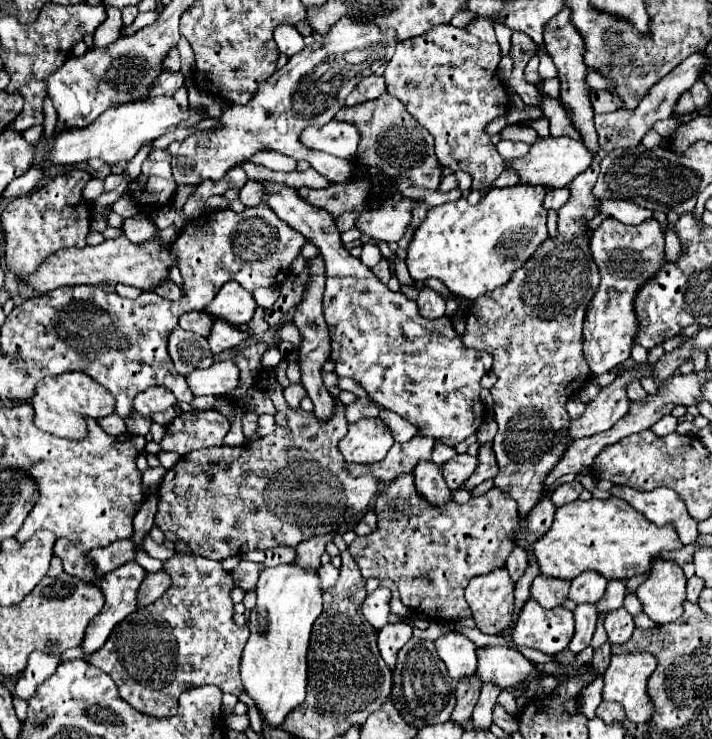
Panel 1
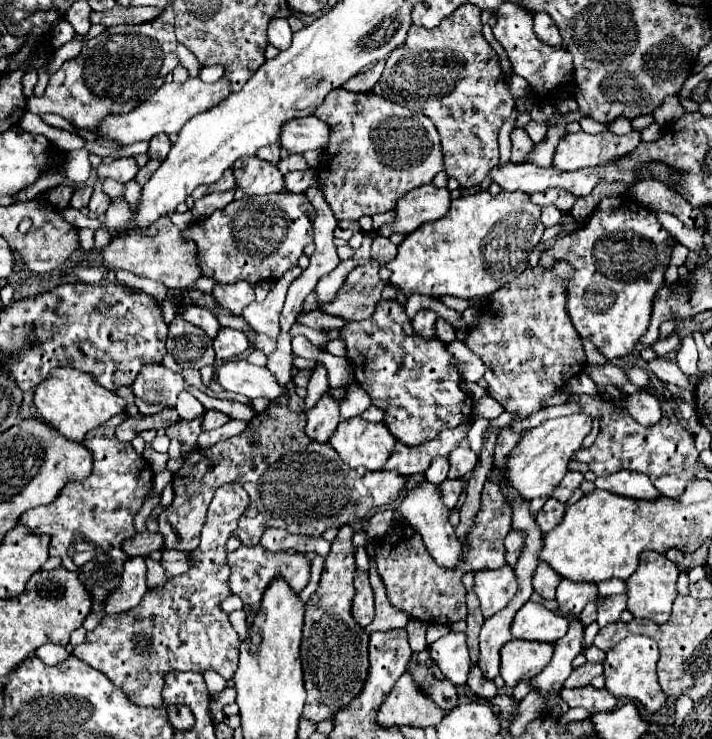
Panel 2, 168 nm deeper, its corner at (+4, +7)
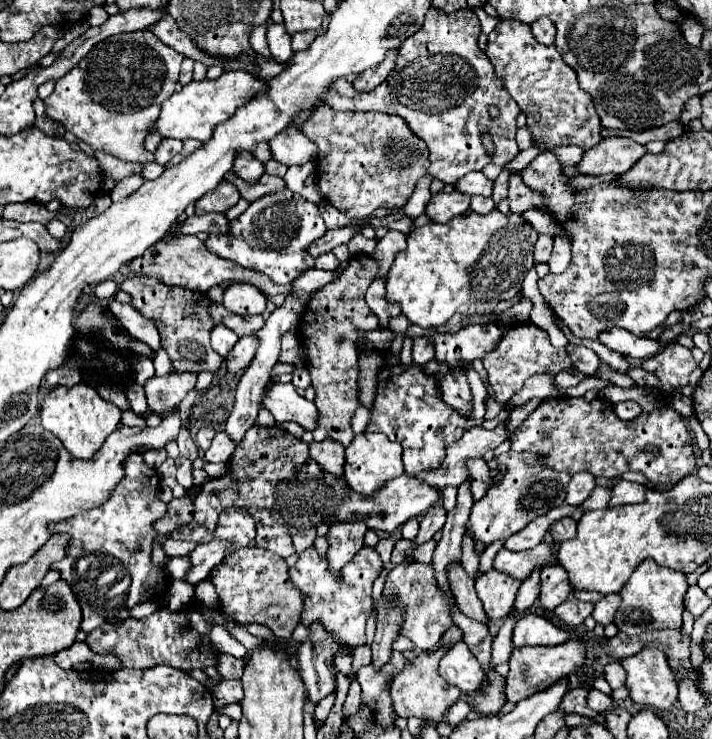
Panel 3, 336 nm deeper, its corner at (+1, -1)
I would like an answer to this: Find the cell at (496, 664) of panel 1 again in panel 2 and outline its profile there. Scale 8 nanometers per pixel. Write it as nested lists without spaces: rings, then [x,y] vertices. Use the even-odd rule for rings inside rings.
[[[510,640],[500,648],[500,676],[506,686],[516,686],[524,678],[536,676],[552,658],[554,644]]]

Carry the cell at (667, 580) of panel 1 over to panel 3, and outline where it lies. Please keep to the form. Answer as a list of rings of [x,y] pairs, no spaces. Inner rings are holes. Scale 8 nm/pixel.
[[[643,560],[639,568],[633,570],[629,580],[623,584],[619,596],[621,604],[617,608],[617,616],[613,624],[619,632],[629,636],[641,634],[645,630],[663,630],[663,628],[681,628],[681,614],[683,614],[683,596],[689,584],[683,572],[675,572],[671,568],[659,566],[655,560]]]

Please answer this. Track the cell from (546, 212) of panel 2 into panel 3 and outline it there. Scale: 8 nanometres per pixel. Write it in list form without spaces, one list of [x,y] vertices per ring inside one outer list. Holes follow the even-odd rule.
[[[539,236],[539,240],[535,242],[535,264],[541,264],[541,262],[547,262],[549,256],[551,256],[551,248],[553,248],[553,238],[549,236]]]

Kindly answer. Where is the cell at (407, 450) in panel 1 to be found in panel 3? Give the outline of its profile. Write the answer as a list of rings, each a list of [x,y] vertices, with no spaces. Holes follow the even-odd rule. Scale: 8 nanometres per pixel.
[[[505,422],[495,426],[493,430],[485,430],[483,426],[473,426],[465,432],[465,436],[457,442],[453,442],[447,448],[447,456],[437,472],[421,472],[417,474],[419,480],[425,480],[427,484],[435,488],[443,486],[457,486],[461,480],[465,482],[469,470],[467,460],[471,458],[483,458],[485,452],[495,450],[501,442],[509,438],[509,432],[505,428]]]

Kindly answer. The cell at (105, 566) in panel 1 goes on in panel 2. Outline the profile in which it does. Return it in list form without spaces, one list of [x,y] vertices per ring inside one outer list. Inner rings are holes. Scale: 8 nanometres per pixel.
[[[142,532],[142,534],[134,534],[130,540],[124,540],[122,542],[122,552],[126,552],[126,556],[130,556],[130,558],[148,556],[154,550],[162,550],[162,546],[164,546],[162,534]]]

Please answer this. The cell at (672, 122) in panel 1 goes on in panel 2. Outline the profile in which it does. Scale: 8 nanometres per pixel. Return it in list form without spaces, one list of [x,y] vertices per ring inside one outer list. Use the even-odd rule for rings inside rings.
[[[632,130],[626,136],[616,136],[610,132],[602,134],[566,134],[554,152],[554,168],[558,170],[580,170],[588,166],[606,164],[616,156],[632,152],[640,144],[640,132]]]

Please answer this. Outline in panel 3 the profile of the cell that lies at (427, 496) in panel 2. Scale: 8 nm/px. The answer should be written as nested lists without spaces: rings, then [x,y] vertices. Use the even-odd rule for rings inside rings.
[[[451,564],[449,570],[447,570],[447,576],[449,576],[449,584],[451,584],[451,592],[457,600],[457,606],[459,610],[467,616],[467,618],[473,618],[481,624],[487,626],[489,618],[485,616],[485,610],[481,608],[481,600],[477,598],[477,592],[475,592],[475,578],[469,578],[463,570],[461,564]]]

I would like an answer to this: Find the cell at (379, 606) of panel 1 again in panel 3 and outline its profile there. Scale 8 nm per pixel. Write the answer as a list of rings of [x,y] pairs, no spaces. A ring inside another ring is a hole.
[[[309,546],[305,552],[299,554],[297,564],[289,568],[291,582],[303,594],[305,610],[301,614],[301,622],[307,628],[311,624],[321,624],[327,632],[333,634],[337,644],[345,644],[345,648],[353,650],[357,646],[363,646],[367,642],[365,624],[373,606],[371,588],[381,570],[383,562],[375,552],[375,548],[363,546],[361,552],[357,552],[357,556],[353,556],[353,560],[341,568],[339,572],[341,578],[335,578],[335,574],[329,570],[327,558],[319,556],[315,546]]]

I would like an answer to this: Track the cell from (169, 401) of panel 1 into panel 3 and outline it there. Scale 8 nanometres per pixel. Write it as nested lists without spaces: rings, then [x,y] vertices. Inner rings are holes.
[[[173,372],[163,378],[155,376],[147,380],[145,394],[151,412],[157,412],[161,416],[173,412],[177,404],[189,394],[189,390],[195,388],[195,382],[197,382],[195,372]]]

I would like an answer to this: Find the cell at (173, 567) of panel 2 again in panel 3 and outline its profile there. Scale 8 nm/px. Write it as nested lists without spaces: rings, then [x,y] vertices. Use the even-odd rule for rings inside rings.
[[[211,540],[209,544],[201,544],[191,552],[191,570],[187,574],[189,584],[197,584],[209,576],[209,572],[229,554],[227,540]]]

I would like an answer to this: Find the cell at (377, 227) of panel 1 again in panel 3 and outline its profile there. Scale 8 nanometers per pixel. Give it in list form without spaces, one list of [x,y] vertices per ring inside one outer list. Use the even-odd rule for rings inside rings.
[[[461,192],[435,194],[427,204],[427,214],[433,222],[449,222],[455,216],[465,216],[471,210],[471,196]]]

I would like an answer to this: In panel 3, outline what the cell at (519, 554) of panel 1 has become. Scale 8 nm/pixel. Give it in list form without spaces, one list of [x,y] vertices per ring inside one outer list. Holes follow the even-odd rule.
[[[561,504],[561,506],[557,506],[557,508],[553,508],[551,512],[547,512],[547,514],[543,514],[543,516],[539,516],[537,520],[533,520],[527,528],[523,528],[521,532],[517,532],[517,534],[513,534],[509,540],[505,540],[505,548],[507,550],[513,550],[513,552],[521,552],[521,550],[529,550],[529,548],[535,548],[541,540],[543,540],[543,536],[545,536],[545,532],[547,532],[547,528],[555,522],[555,520],[559,520],[559,518],[563,518],[563,516],[569,516],[571,512],[575,512],[577,508],[575,506],[569,506],[569,504]]]

